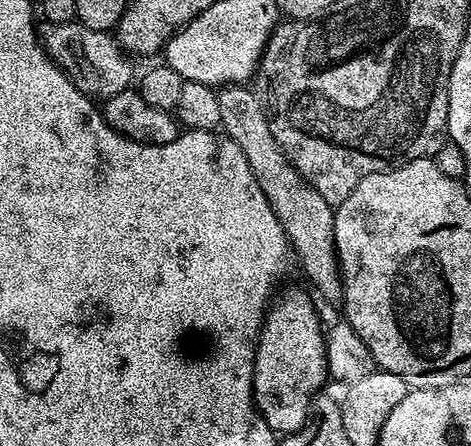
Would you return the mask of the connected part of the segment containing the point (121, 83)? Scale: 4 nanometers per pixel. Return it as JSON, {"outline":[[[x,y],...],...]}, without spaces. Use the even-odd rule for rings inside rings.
{"outline":[[[76,21],[71,23],[50,23],[48,25],[42,26],[39,31],[39,43],[40,46],[44,47],[45,54],[49,56],[50,59],[53,60],[54,63],[57,64],[58,67],[61,68],[62,71],[65,72],[66,77],[72,81],[73,84],[77,86],[83,92],[83,94],[88,95],[90,99],[94,101],[104,101],[106,99],[110,99],[111,97],[115,97],[115,93],[119,93],[120,91],[130,90],[132,81],[135,79],[135,71],[133,75],[133,63],[134,60],[130,58],[130,56],[126,53],[125,50],[122,49],[119,44],[117,44],[116,38],[108,31],[96,31],[95,29],[87,29],[87,25],[83,25],[82,23],[78,23]]]}

